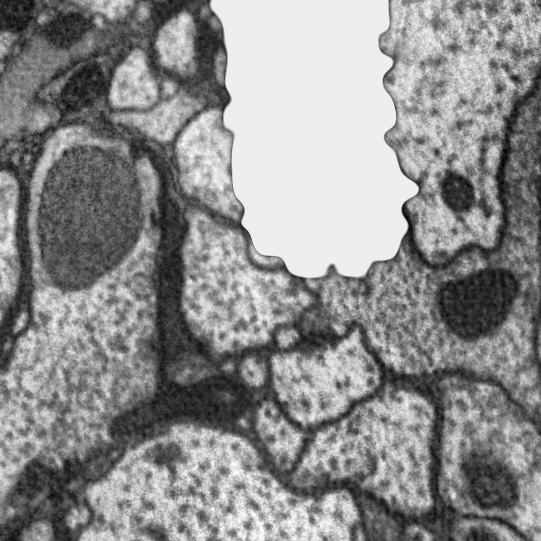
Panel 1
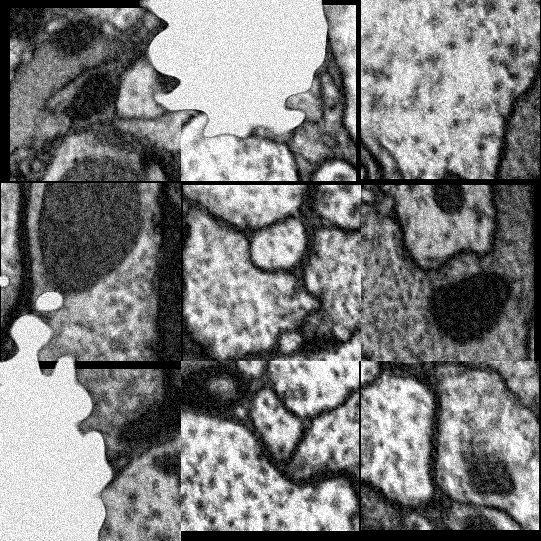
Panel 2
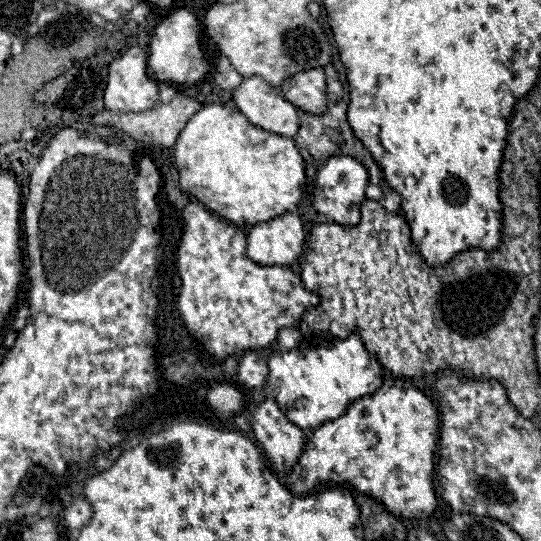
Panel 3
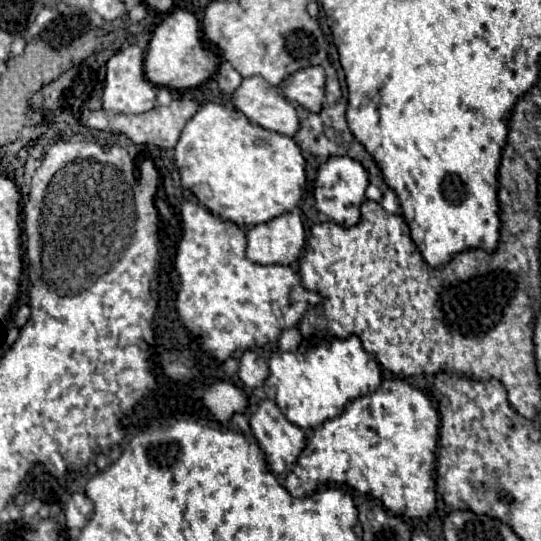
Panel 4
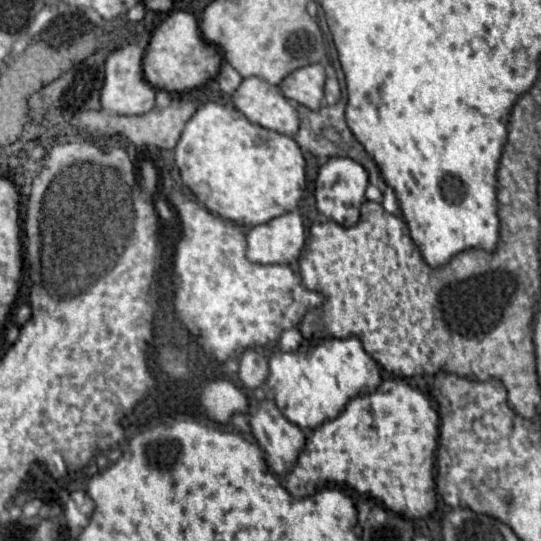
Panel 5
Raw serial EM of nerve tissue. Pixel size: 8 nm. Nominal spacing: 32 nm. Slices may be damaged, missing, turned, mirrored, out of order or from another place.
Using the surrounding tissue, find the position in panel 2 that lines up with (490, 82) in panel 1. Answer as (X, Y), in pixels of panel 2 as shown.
(488, 80)

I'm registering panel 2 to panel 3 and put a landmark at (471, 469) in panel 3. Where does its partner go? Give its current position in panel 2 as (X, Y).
(469, 457)

